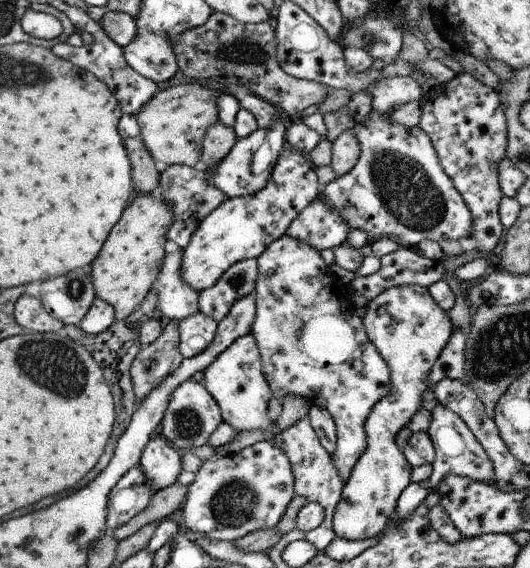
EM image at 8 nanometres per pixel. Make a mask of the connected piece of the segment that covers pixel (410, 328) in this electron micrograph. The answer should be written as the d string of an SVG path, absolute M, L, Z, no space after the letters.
M400 285L382 291L368 301L365 309L362 319L365 331L386 361L391 383L389 393L372 407L366 417L366 448L345 482L333 514L335 536L348 540L366 540L380 535L394 514L397 500L411 483L413 467L406 460L403 449L396 444L396 437L422 408L422 393L431 389L430 369L454 328L447 312L438 306L428 288L420 285Z

